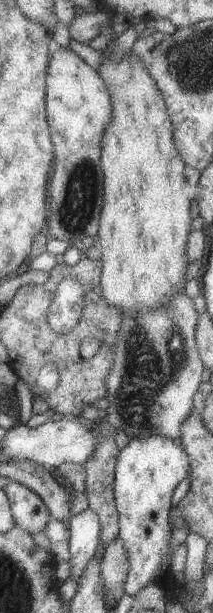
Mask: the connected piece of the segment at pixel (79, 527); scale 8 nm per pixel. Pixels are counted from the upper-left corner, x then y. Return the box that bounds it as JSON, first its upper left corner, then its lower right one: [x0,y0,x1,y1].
[69,507,101,583]

